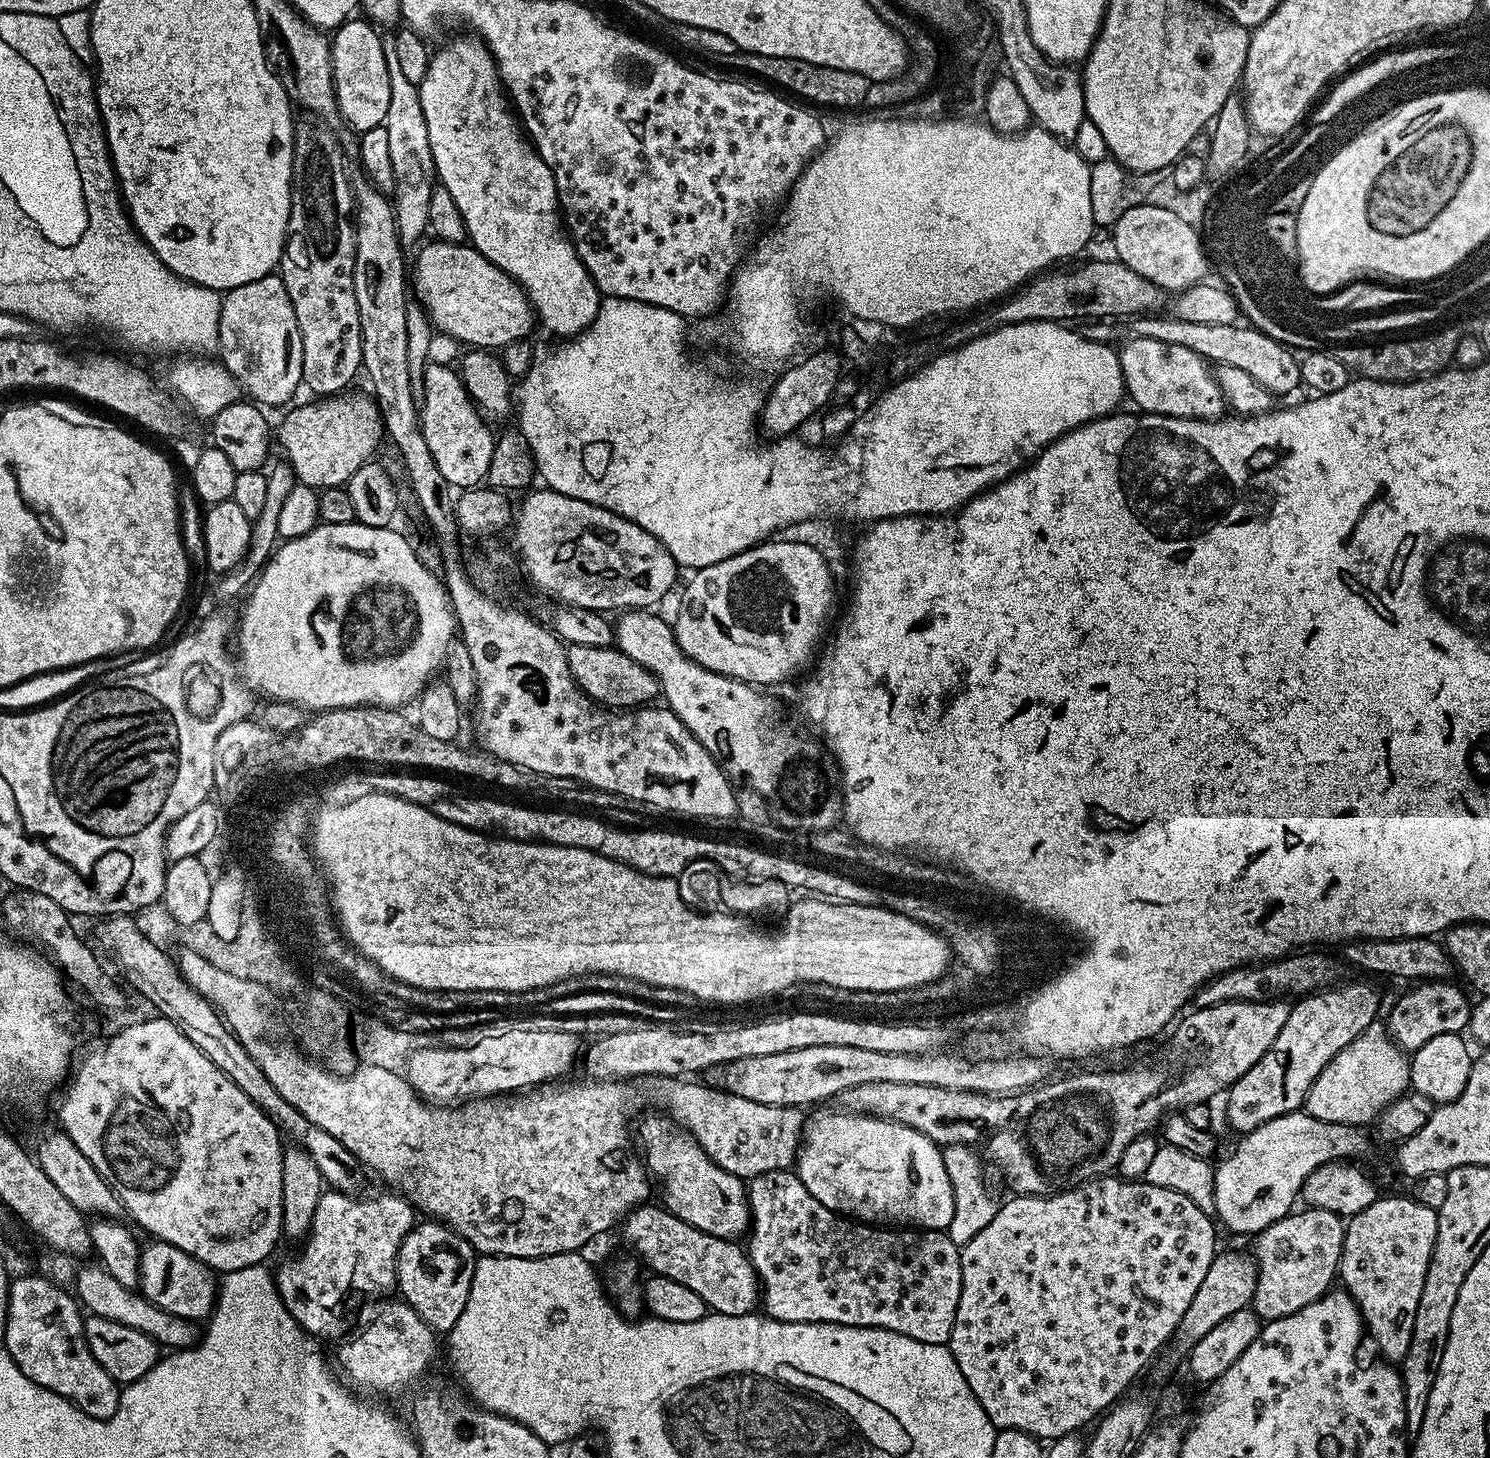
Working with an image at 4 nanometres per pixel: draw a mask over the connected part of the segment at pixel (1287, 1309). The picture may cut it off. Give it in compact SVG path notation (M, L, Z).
M1310 1206L1305 1213L1294 1213L1282 1217L1255 1237L1254 1259L1258 1265L1258 1283L1256 1283L1256 1293L1251 1307L1261 1321L1286 1318L1286 1314L1298 1314L1298 1310L1302 1310L1304 1306L1310 1306L1310 1302L1322 1298L1330 1291L1333 1287L1332 1279L1335 1281L1340 1271L1345 1227L1345 1221L1338 1214Z

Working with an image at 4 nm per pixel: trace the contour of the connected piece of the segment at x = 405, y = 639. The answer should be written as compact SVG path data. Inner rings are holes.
M362 523L347 524L346 526L330 526L329 524L317 524L314 530L310 530L310 534L302 534L302 538L294 538L293 540L285 540L277 547L276 551L272 553L271 558L268 560L268 565L260 571L257 576L255 584L252 585L250 591L247 593L246 599L243 601L244 613L238 616L238 631L234 636L234 644L240 647L240 656L238 655L238 671L245 684L252 689L253 693L259 694L260 692L272 702L279 702L281 704L294 704L298 708L305 710L327 710L329 708L358 708L367 706L369 708L395 708L397 710L403 709L403 704L408 704L417 699L421 692L429 685L430 681L443 669L445 657L448 655L448 648L451 646L454 637L458 632L458 625L456 622L456 614L452 610L452 601L448 598L448 590L444 587L441 577L436 576L427 568L426 565L420 561L418 553L412 549L412 544L400 532L395 532L395 527L389 526L386 528L375 528L374 526L366 526Z

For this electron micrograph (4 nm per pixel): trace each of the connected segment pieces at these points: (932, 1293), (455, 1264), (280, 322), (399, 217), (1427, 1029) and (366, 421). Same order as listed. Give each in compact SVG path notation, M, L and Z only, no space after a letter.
M795 1171L767 1172L752 1177L747 1185L748 1207L752 1210L750 1235L747 1237L746 1251L754 1266L756 1275L760 1277L762 1289L762 1308L774 1320L820 1322L828 1324L846 1324L859 1328L885 1328L898 1334L906 1334L918 1342L931 1344L947 1344L954 1330L954 1318L958 1310L958 1298L962 1294L962 1270L960 1269L960 1248L950 1237L940 1230L897 1230L892 1226L873 1226L845 1218L839 1212L831 1212L801 1182Z
M443 1222L417 1223L406 1234L396 1255L396 1288L404 1303L409 1304L437 1334L446 1334L466 1310L474 1266L478 1254L463 1238Z
M279 274L271 276L263 276L254 282L246 282L246 286L238 286L230 288L223 293L220 302L220 339L218 341L218 356L222 361L224 368L235 378L237 384L240 385L243 395L249 401L255 402L257 405L264 404L284 404L296 391L302 388L302 334L298 334L298 318L294 318L294 306L290 302L290 294L286 294L286 286L282 282Z
M390 30L385 31L380 41L390 75L389 109L386 110L386 118L382 126L386 130L390 162L395 174L395 186L392 192L393 208L401 247L410 250L414 245L417 247L421 243L420 238L427 233L430 194L436 186L434 181L436 168L433 151L430 150L426 116L422 111L419 87L407 81L400 69L399 59L395 56L397 41L395 33Z
M1426 980L1417 983L1409 992L1404 992L1396 1000L1392 1013L1386 1019L1386 1027L1396 1044L1411 1054L1416 1052L1430 1038L1438 1038L1438 1034L1451 1032L1463 1033L1468 1026L1468 1019L1472 1016L1473 1001L1459 988L1447 980Z
M337 394L321 399L320 404L304 404L284 416L274 436L278 448L284 451L283 459L292 469L297 481L317 490L339 488L363 464L369 463L382 437L381 414L371 395L348 396Z

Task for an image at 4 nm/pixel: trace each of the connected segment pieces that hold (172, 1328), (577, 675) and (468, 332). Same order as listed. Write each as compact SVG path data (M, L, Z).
M91 1263L77 1270L76 1288L74 1287L77 1301L91 1315L110 1318L110 1322L122 1322L122 1326L130 1326L130 1330L138 1330L149 1336L161 1349L168 1348L164 1350L188 1350L197 1343L197 1321L178 1318L178 1314L170 1314L154 1306L154 1302L140 1295L139 1291L122 1286L122 1282L118 1282L105 1268L101 1268L99 1263Z
M569 644L568 665L570 674L576 679L576 684L591 700L609 710L631 710L641 706L648 706L652 700L661 695L660 683L650 670L638 666L634 658L630 658L619 648L599 648L598 646L582 646Z
M433 239L431 243L425 243L416 252L421 251L416 256L416 269L413 272L411 269L410 280L414 285L415 299L424 308L437 333L445 332L446 335L468 344L464 346L471 346L476 350L500 350L496 348L504 348L507 344L522 339L531 330L532 324L534 328L534 313L527 292L498 266L494 266L494 262L487 260L478 249L467 243L451 244L437 239Z

